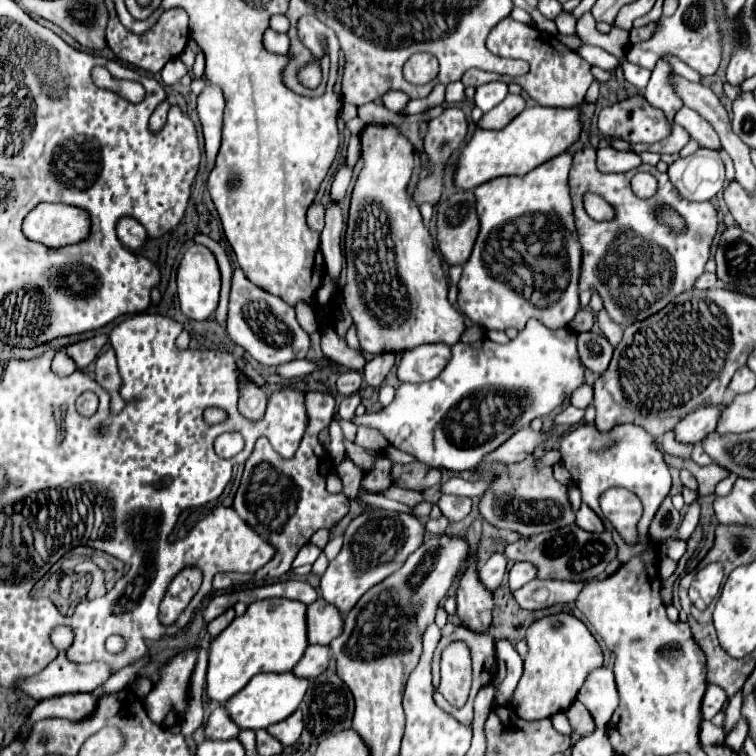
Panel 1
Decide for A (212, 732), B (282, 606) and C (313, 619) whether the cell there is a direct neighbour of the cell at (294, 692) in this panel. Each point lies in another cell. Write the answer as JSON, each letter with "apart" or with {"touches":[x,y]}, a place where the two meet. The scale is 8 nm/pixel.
{"A":{"touches":[229,717]},"B":{"touches":[251,678]},"C":"apart"}

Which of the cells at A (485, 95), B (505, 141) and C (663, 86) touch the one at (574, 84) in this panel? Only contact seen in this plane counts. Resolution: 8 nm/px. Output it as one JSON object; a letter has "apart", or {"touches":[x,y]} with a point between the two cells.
{"A":{"touches":[490,81]},"B":{"touches":[558,107]},"C":"apart"}

